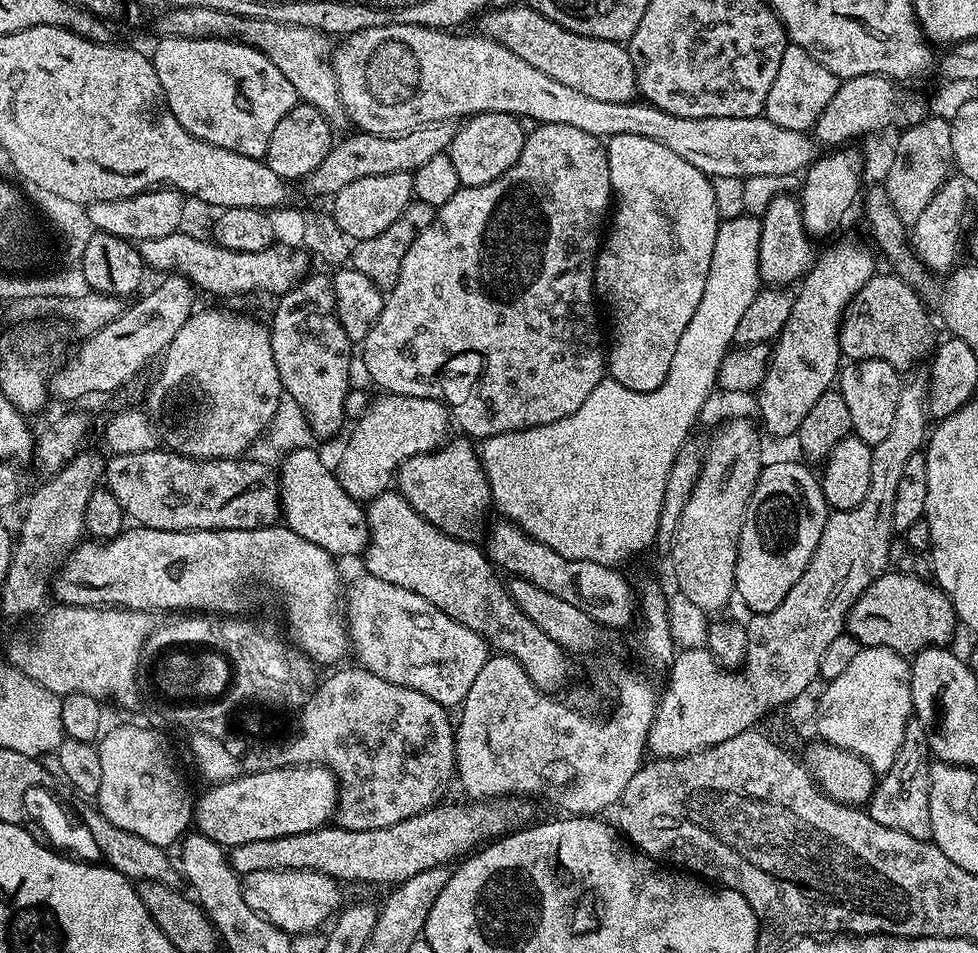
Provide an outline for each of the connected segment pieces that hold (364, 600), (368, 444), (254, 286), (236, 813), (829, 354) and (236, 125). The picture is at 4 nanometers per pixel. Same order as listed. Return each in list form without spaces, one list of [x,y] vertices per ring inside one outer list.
[[[361,574],[349,588],[347,585],[346,627],[359,667],[386,678],[386,682],[418,690],[449,710],[463,704],[490,655],[490,645],[478,632],[454,622],[422,594],[367,574]]]
[[[385,393],[369,403],[362,413],[356,427],[353,428],[335,465],[336,480],[346,494],[355,500],[367,502],[387,491],[394,478],[394,473],[403,461],[416,455],[426,454],[444,446],[449,437],[448,428],[452,426],[451,415],[443,401],[418,398],[417,396],[394,395]]]
[[[185,230],[166,234],[166,238],[150,238],[139,241],[140,256],[145,265],[159,274],[184,276],[193,285],[214,296],[244,296],[247,292],[269,292],[272,298],[279,298],[295,287],[310,272],[310,257],[303,247],[291,248],[277,242],[266,250],[238,252],[221,248],[219,243],[207,244]]]
[[[296,764],[293,768],[271,768],[265,772],[240,774],[235,780],[224,780],[207,790],[209,792],[202,793],[200,800],[198,796],[194,804],[195,831],[231,850],[262,838],[282,838],[325,827],[333,819],[336,810],[338,785],[334,773],[321,764]]]
[[[838,244],[821,256],[819,253],[804,279],[799,281],[797,292],[792,296],[790,316],[774,340],[768,372],[758,389],[759,423],[765,433],[795,437],[802,426],[802,418],[810,414],[810,406],[837,383],[842,367],[839,339],[844,313],[858,290],[862,290],[862,286],[866,286],[866,282],[878,272],[872,257],[873,249],[869,248]]]
[[[165,36],[157,41],[150,59],[174,118],[200,140],[264,160],[274,126],[298,102],[294,86],[286,82],[286,74],[266,54],[239,40]]]

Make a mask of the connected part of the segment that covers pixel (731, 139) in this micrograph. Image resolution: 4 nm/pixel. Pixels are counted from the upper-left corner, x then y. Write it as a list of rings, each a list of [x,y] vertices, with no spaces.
[[[383,24],[382,26],[370,26],[357,32],[347,33],[341,39],[344,41],[335,45],[331,59],[332,69],[336,75],[336,92],[340,95],[340,104],[344,108],[347,119],[351,123],[353,120],[357,124],[355,127],[361,132],[366,132],[370,135],[398,136],[405,135],[408,131],[414,131],[415,128],[426,127],[428,124],[442,123],[444,121],[456,122],[461,118],[476,116],[480,112],[505,112],[511,116],[523,118],[525,121],[536,120],[532,122],[537,125],[569,124],[570,126],[575,126],[577,130],[586,130],[586,134],[594,134],[601,138],[611,138],[618,134],[638,134],[638,138],[650,138],[650,142],[662,142],[662,146],[666,146],[666,150],[674,150],[674,154],[678,154],[678,158],[686,158],[686,162],[690,162],[690,166],[694,166],[709,178],[721,176],[722,178],[738,178],[743,181],[754,178],[755,175],[774,177],[797,175],[807,169],[808,165],[813,164],[818,158],[818,151],[816,152],[816,148],[818,149],[817,143],[807,133],[786,130],[785,127],[780,127],[776,123],[770,122],[768,117],[763,114],[751,116],[750,118],[678,118],[674,114],[666,114],[666,110],[662,110],[658,106],[647,102],[639,102],[637,99],[630,102],[602,102],[599,98],[589,98],[588,95],[582,94],[582,90],[562,86],[562,82],[542,74],[542,70],[534,70],[534,66],[530,66],[530,62],[518,58],[518,54],[514,54],[514,50],[502,46],[497,40],[489,40],[483,34],[455,36],[456,34],[452,30],[424,28],[421,24]]]

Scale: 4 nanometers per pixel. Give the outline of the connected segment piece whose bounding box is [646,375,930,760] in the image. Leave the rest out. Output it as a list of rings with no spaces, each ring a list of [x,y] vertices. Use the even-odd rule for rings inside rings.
[[[923,375],[912,376],[903,381],[900,386],[900,397],[898,398],[898,407],[894,413],[894,423],[890,429],[890,434],[886,434],[886,438],[882,438],[882,442],[878,442],[872,449],[872,461],[870,462],[870,490],[866,490],[866,498],[862,498],[862,502],[858,502],[858,506],[854,506],[845,512],[833,511],[829,515],[826,526],[822,530],[822,538],[818,538],[818,546],[814,550],[814,554],[810,558],[810,562],[806,566],[806,570],[802,574],[802,578],[798,578],[798,582],[794,582],[794,586],[790,590],[790,594],[786,594],[786,598],[782,598],[782,602],[769,612],[761,612],[751,617],[752,621],[746,624],[748,632],[748,651],[745,654],[745,660],[742,665],[742,673],[744,676],[736,677],[733,671],[724,669],[716,663],[715,657],[707,647],[696,649],[683,649],[675,653],[674,659],[671,661],[668,672],[668,689],[662,692],[656,705],[656,717],[652,719],[652,725],[648,731],[647,751],[653,757],[661,760],[677,760],[679,756],[689,756],[695,752],[703,752],[706,748],[712,748],[718,742],[726,742],[726,738],[734,738],[738,734],[755,729],[756,724],[771,708],[785,706],[802,691],[810,688],[811,684],[818,680],[820,671],[820,663],[822,662],[822,654],[826,654],[826,646],[830,646],[830,642],[834,642],[834,638],[842,635],[846,628],[848,619],[848,611],[855,606],[856,600],[869,586],[876,581],[879,576],[883,576],[889,571],[888,555],[892,552],[892,536],[894,537],[894,529],[892,527],[892,519],[894,518],[894,502],[898,494],[898,482],[902,479],[902,473],[906,467],[906,462],[910,462],[910,458],[914,458],[916,452],[921,451],[925,447],[926,441],[930,435],[930,417],[928,414],[928,381]]]

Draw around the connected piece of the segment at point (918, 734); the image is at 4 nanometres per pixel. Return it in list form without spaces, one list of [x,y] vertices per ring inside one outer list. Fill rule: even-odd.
[[[913,718],[906,726],[898,758],[894,758],[894,766],[890,766],[890,770],[879,777],[872,798],[866,805],[868,816],[890,830],[902,830],[902,834],[910,834],[910,838],[931,841],[929,767],[930,753],[926,730],[922,730],[922,722]]]

